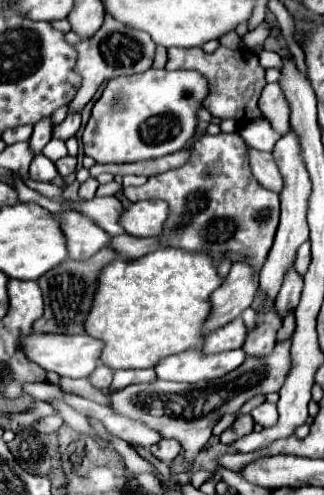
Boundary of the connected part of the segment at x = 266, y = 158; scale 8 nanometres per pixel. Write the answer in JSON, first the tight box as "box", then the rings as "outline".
{"box":[249,149,283,193],"outline":[[[249,149],[249,161],[251,161],[251,169],[253,169],[253,175],[257,177],[257,181],[261,181],[261,185],[265,185],[267,189],[271,189],[275,193],[281,193],[283,179],[281,179],[277,163],[273,159],[273,153]]]}

